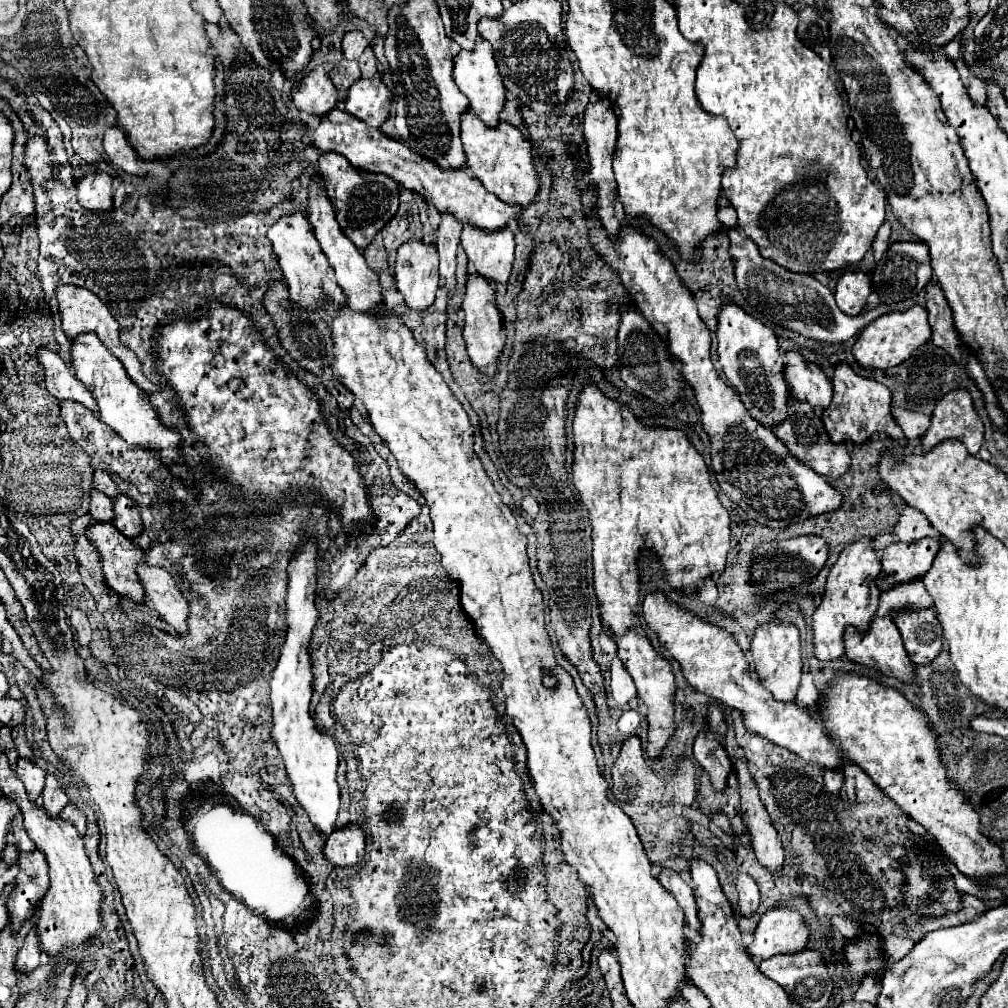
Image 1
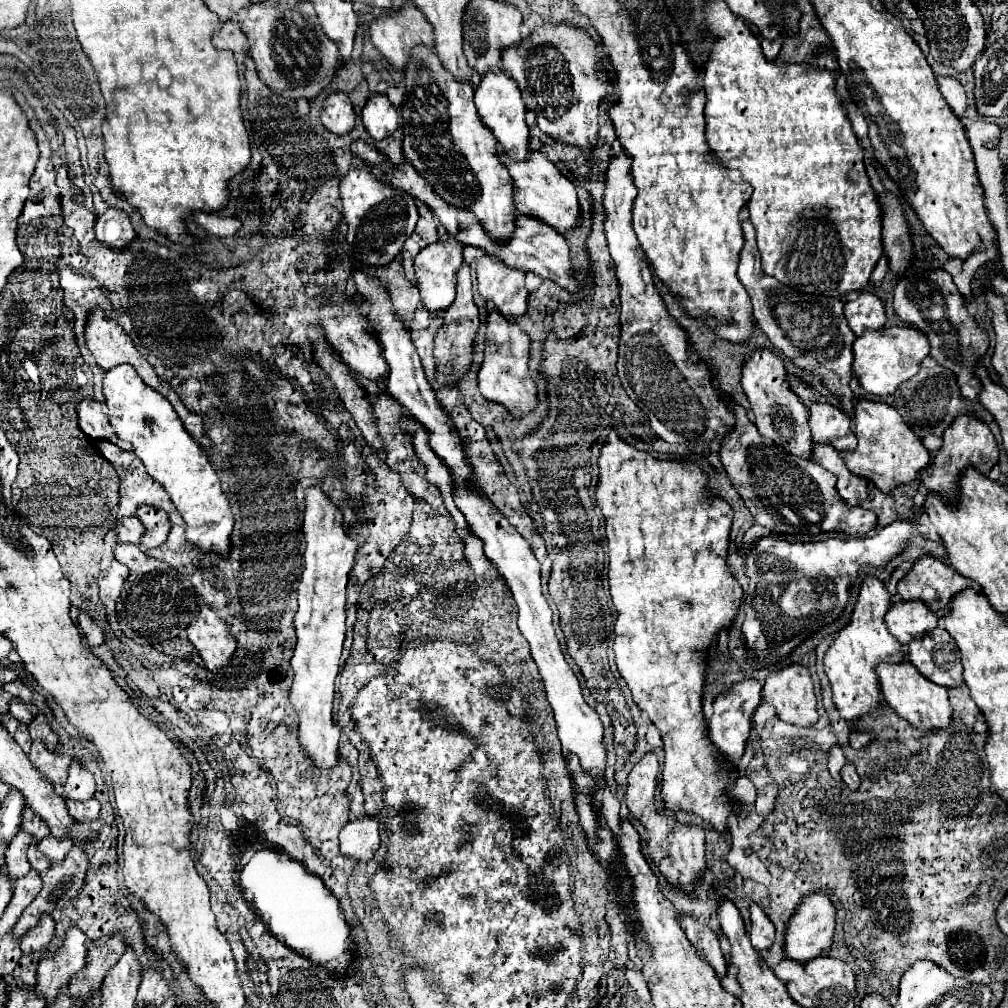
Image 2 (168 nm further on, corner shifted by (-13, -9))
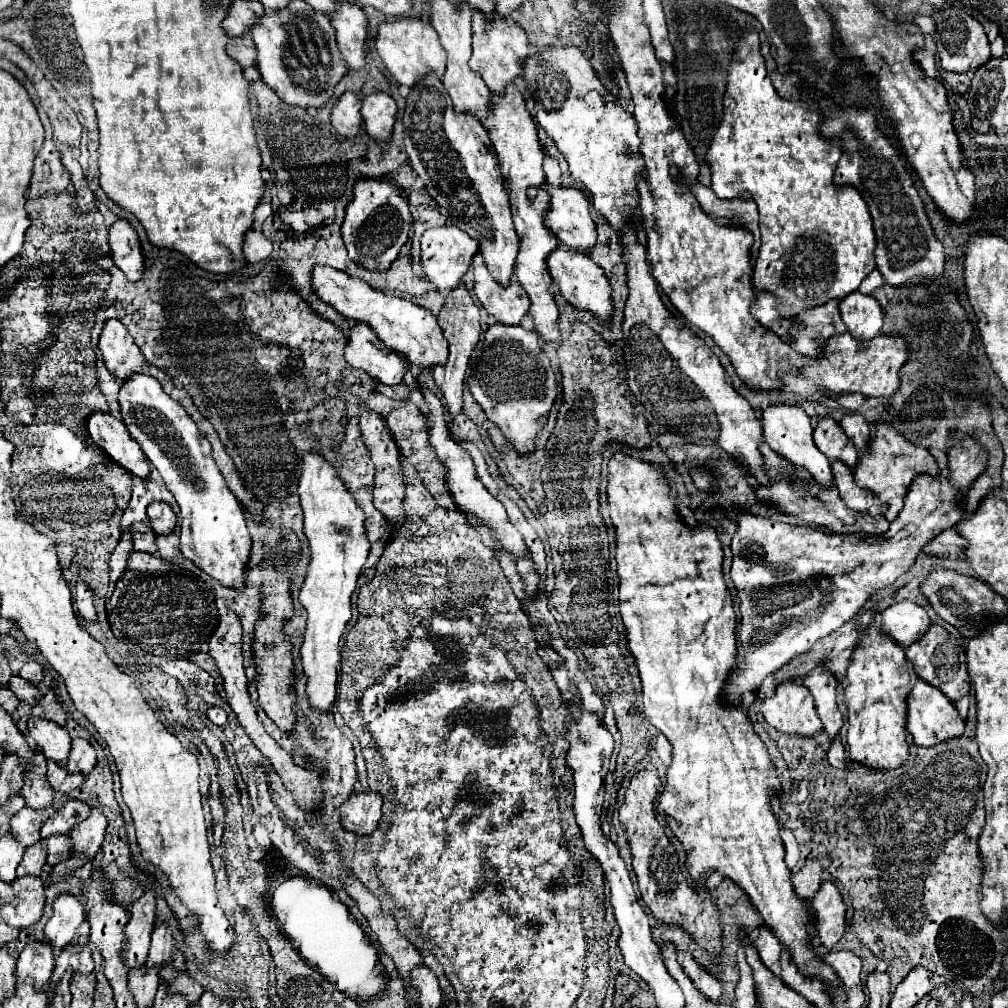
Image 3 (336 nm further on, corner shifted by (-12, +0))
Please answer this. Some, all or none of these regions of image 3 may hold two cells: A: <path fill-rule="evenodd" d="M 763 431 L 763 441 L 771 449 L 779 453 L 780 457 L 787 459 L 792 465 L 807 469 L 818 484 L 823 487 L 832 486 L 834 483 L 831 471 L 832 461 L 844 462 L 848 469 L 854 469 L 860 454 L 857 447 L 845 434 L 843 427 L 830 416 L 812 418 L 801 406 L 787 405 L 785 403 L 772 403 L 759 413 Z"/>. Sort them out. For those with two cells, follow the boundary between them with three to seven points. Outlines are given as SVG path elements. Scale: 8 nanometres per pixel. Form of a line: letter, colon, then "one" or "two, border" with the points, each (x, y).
A: two, border (814, 420), (811, 437), (814, 445), (830, 463)

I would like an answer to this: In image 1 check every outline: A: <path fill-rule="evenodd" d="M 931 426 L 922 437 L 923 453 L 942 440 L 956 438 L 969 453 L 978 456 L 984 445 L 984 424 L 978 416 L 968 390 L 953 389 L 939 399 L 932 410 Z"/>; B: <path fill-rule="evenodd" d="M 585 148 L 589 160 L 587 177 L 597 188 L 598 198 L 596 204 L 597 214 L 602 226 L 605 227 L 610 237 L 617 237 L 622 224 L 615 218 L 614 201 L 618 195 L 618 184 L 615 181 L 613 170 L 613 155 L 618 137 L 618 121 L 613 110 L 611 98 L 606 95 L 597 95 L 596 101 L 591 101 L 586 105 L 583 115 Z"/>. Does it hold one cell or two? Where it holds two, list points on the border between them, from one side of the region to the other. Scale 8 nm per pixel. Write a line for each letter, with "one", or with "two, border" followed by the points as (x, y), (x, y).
A: one
B: one

